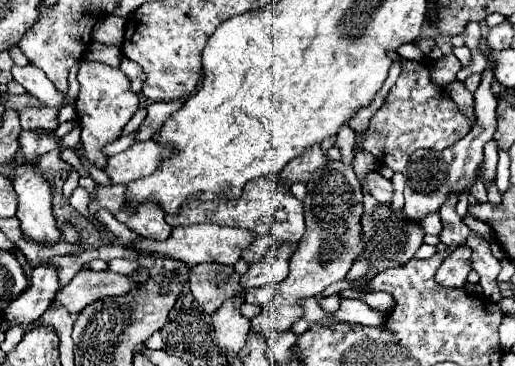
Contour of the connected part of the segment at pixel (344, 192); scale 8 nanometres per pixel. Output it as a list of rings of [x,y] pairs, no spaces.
[[[327,158],[327,164],[309,178],[303,204],[307,230],[289,260],[289,276],[273,286],[249,288],[245,294],[249,302],[261,304],[261,314],[251,320],[251,328],[265,338],[281,336],[295,320],[303,318],[303,308],[297,306],[301,298],[317,296],[329,284],[343,280],[355,258],[361,254],[363,194],[351,164]]]

